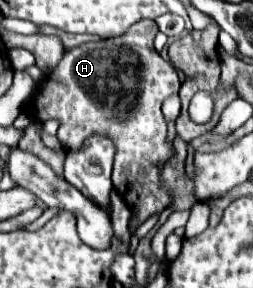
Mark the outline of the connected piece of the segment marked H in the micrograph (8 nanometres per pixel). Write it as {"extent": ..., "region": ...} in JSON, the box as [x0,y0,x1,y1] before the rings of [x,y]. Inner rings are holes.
{"extent":[29,20,181,226],"region":[[[139,20],[119,38],[85,42],[65,52],[59,66],[39,84],[29,112],[37,120],[57,118],[61,122],[57,138],[67,152],[81,148],[87,136],[95,132],[111,136],[115,144],[113,186],[129,206],[135,226],[173,202],[173,196],[161,184],[161,170],[175,154],[167,138],[161,104],[167,96],[179,92],[181,82],[175,68],[153,48],[157,32],[153,20]]]}

